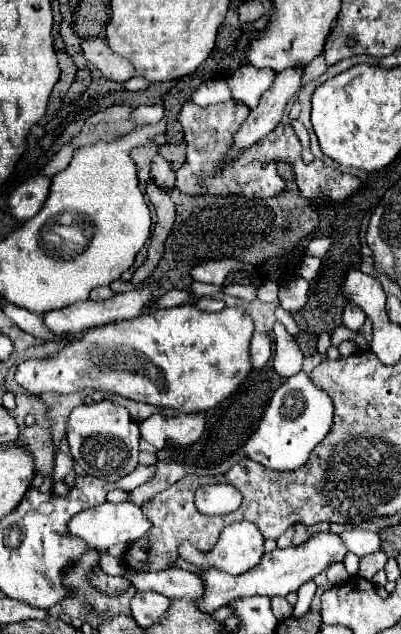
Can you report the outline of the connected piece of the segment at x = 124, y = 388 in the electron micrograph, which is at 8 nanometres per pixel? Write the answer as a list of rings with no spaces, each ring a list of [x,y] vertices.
[[[182,304],[152,314],[140,314],[134,320],[90,328],[84,338],[72,340],[64,350],[48,360],[26,360],[16,368],[16,382],[34,396],[44,392],[70,394],[82,388],[114,392],[130,400],[174,408],[182,414],[196,414],[216,408],[222,400],[234,394],[246,376],[252,372],[250,340],[254,322],[242,308],[224,308],[222,312],[202,312],[194,304]]]

